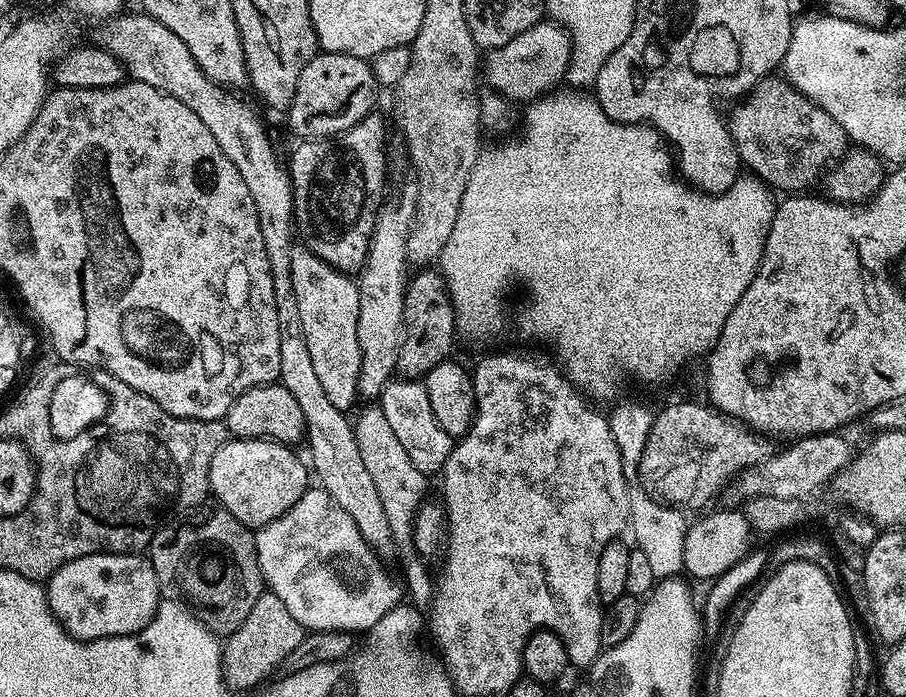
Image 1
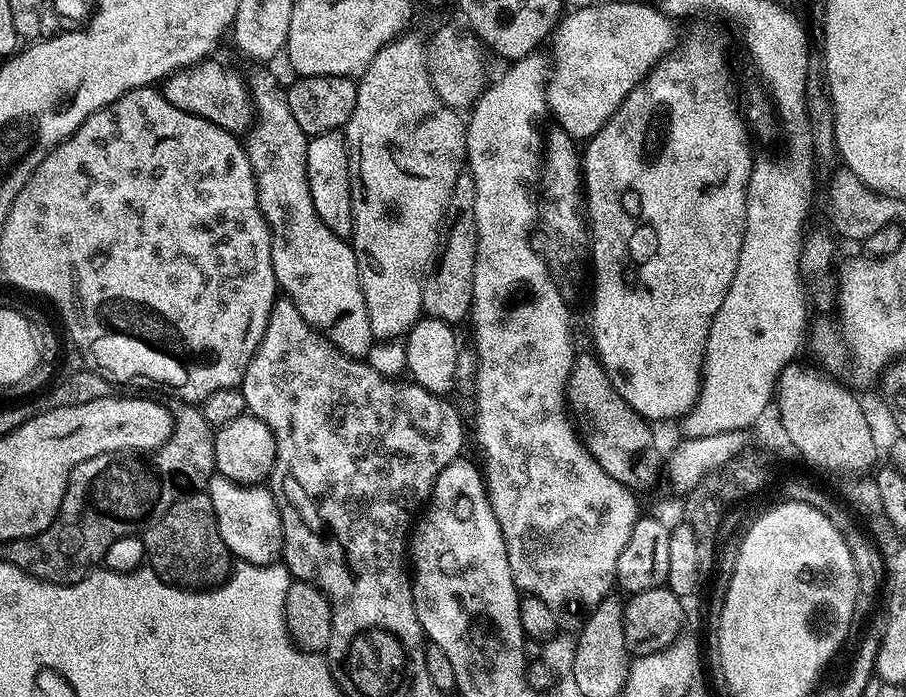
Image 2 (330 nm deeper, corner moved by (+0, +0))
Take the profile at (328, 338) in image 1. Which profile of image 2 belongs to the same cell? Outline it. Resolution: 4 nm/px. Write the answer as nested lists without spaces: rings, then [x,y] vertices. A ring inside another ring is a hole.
[[[260,72],[250,80],[250,91],[258,117],[246,138],[248,161],[256,178],[256,193],[264,220],[272,232],[272,265],[279,291],[298,306],[298,314],[311,328],[321,332],[338,350],[348,356],[367,357],[373,346],[374,337],[370,330],[370,318],[358,278],[356,255],[345,237],[334,234],[326,222],[318,218],[314,210],[314,198],[310,198],[310,182],[306,174],[306,146],[310,137],[298,126],[294,114],[290,114],[288,94],[268,72]]]

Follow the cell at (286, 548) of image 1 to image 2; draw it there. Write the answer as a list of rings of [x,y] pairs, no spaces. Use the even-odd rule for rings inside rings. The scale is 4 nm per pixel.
[[[213,474],[208,479],[206,491],[214,506],[222,542],[233,557],[237,556],[237,561],[245,564],[271,564],[281,555],[284,539],[280,529],[280,515],[267,487],[239,484],[225,476]]]

